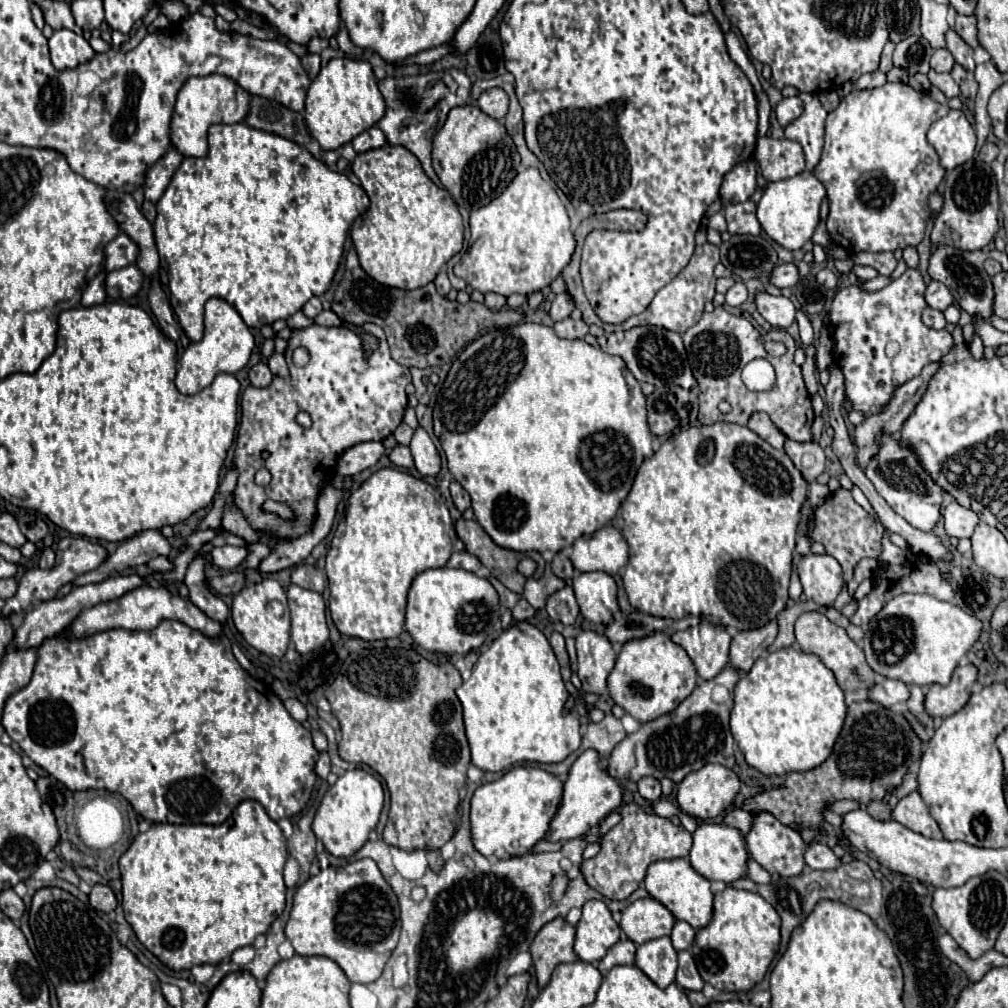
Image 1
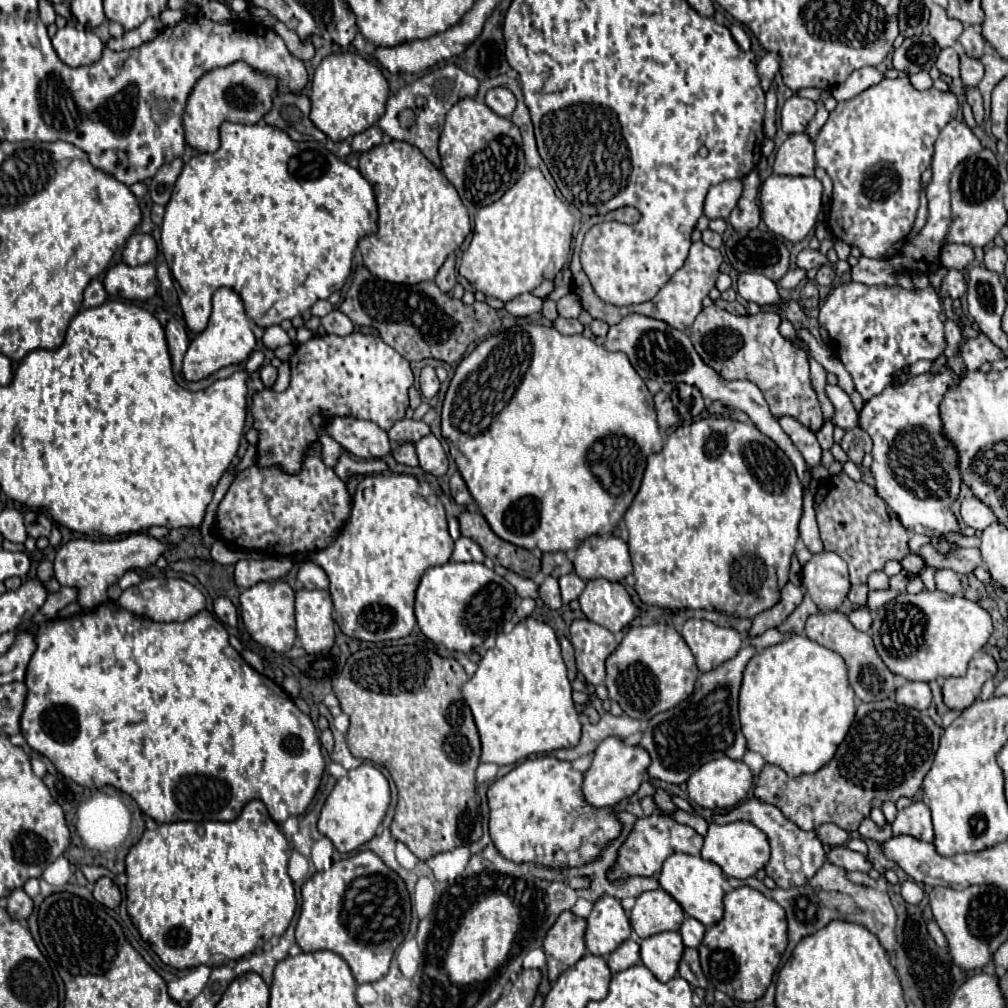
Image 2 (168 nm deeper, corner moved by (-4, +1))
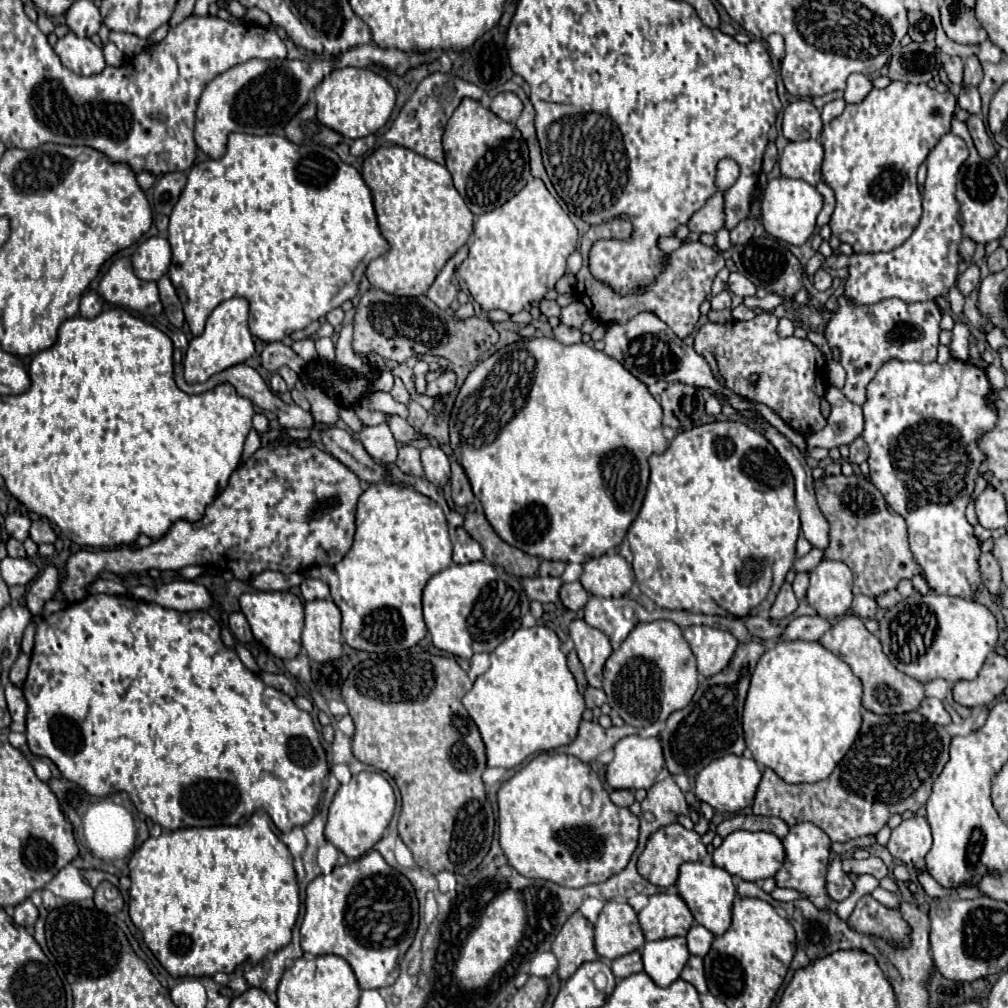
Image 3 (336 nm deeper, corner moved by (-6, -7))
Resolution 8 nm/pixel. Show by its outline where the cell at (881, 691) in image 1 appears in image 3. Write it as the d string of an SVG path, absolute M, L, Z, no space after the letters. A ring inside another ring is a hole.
M926 697L922 703L920 703L920 709L918 713L928 719L930 723L938 723L938 725L948 725L950 723L950 715L946 713L942 701L934 699L934 697Z

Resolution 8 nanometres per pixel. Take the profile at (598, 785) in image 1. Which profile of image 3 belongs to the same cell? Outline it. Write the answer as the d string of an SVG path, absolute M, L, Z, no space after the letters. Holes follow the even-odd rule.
M628 735L614 745L614 759L606 765L606 785L608 789L650 789L654 777L662 771L664 757L658 737L642 739L638 735Z

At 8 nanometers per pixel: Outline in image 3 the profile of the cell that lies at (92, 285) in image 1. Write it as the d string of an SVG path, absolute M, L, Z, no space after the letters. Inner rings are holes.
M86 291L80 301L80 315L92 319L102 311L102 305L104 305L104 301L96 291Z

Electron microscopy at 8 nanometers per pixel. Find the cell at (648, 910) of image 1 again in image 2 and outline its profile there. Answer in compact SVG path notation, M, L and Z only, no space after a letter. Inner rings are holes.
M664 889L642 893L636 899L634 909L630 911L632 929L642 939L662 931L678 931L684 919L686 919L684 909Z

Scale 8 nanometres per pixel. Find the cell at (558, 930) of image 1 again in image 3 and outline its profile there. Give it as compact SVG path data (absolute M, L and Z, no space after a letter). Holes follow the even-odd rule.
M576 911L556 935L552 953L558 959L558 977L566 981L582 963L598 959L594 951L594 925Z

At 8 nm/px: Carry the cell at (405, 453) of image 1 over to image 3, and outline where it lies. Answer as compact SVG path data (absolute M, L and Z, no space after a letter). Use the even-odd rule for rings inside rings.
M402 445L398 451L398 459L396 465L400 471L420 477L422 475L422 463L420 463L420 451L412 445Z

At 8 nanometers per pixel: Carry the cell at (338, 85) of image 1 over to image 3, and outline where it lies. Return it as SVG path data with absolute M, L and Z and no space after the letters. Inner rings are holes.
M340 67L324 77L316 87L316 119L346 139L360 139L376 133L388 121L394 109L394 99L392 85L380 73L374 73L372 69Z

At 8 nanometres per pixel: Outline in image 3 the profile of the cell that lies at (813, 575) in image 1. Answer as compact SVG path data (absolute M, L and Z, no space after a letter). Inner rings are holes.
M824 559L816 569L812 569L808 603L828 621L842 617L852 603L852 573L848 565Z

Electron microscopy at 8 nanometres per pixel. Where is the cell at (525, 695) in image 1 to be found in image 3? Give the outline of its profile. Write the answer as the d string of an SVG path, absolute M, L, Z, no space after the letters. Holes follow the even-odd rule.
M546 625L518 629L490 653L490 669L474 681L474 687L462 699L466 711L480 729L486 745L488 767L518 767L526 757L570 745L578 735L584 713L584 697L576 689L576 681L566 667L566 655L560 651L558 635Z

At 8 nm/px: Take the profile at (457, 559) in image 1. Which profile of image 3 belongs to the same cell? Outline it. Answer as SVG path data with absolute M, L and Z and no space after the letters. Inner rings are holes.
M458 527L456 537L453 541L454 563L472 563L472 561L480 561L484 558L484 553L480 544L472 539L463 529Z

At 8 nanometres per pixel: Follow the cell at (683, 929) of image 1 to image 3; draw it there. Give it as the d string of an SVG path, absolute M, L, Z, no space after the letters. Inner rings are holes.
M696 923L696 925L690 927L686 939L688 939L688 951L690 951L692 955L704 957L704 955L708 953L708 949L710 949L712 941L714 941L714 935L712 935L706 927L702 927L702 925Z

